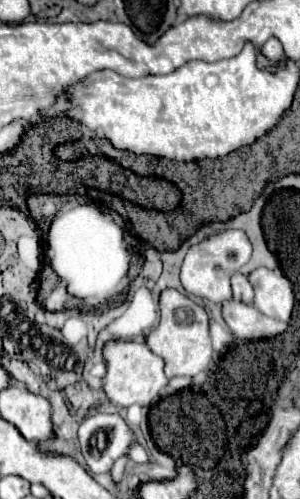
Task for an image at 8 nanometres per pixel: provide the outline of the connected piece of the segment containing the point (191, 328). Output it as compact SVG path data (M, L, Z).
M165 289L161 293L159 305L161 305L161 321L145 337L145 343L155 355L163 357L167 377L177 377L177 375L195 377L197 373L205 371L211 365L211 355L213 355L209 325L207 325L209 319L205 309L175 289Z

